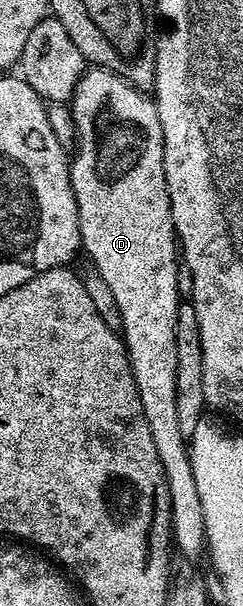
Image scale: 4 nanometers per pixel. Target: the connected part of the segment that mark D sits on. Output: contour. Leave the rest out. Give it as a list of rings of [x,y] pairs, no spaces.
[[[101,68],[87,69],[78,82],[78,90],[69,103],[70,115],[74,117],[74,133],[76,135],[76,149],[70,158],[70,183],[76,196],[78,205],[78,223],[82,236],[82,247],[91,260],[94,261],[93,269],[108,284],[112,296],[116,299],[116,308],[120,308],[120,320],[122,329],[120,337],[126,343],[126,355],[130,357],[130,367],[136,380],[136,386],[140,392],[140,406],[144,408],[144,416],[148,420],[148,428],[152,431],[152,438],[156,443],[156,450],[160,452],[160,462],[164,464],[166,483],[170,488],[170,513],[172,515],[172,538],[178,546],[190,558],[203,557],[203,547],[206,546],[206,529],[202,519],[200,508],[200,492],[196,492],[196,480],[192,476],[192,464],[190,463],[190,447],[184,432],[180,432],[180,416],[176,412],[176,316],[178,315],[178,266],[180,270],[180,247],[174,232],[174,221],[172,220],[172,208],[168,196],[168,184],[164,172],[164,132],[160,128],[160,116],[158,115],[158,104],[149,93],[143,92],[131,82],[125,82],[121,76],[114,74],[111,70]]]

